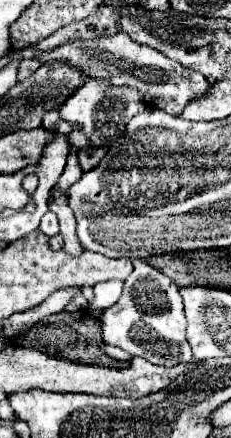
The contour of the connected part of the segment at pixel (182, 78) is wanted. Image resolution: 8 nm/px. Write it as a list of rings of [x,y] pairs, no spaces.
[[[120,32],[116,36],[94,38],[94,40],[74,40],[60,48],[54,48],[52,52],[40,54],[38,60],[42,64],[48,60],[70,62],[72,66],[82,68],[88,76],[108,80],[112,86],[136,88],[144,96],[144,102],[150,108],[160,108],[164,112],[168,112],[170,116],[180,116],[180,112],[186,108],[186,104],[190,100],[206,96],[206,92],[210,88],[210,82],[200,72],[194,72],[174,60],[168,60],[162,52],[156,52],[154,48],[136,44],[124,32]]]

